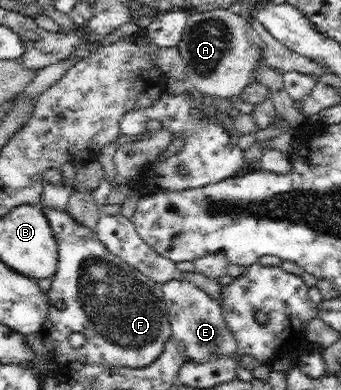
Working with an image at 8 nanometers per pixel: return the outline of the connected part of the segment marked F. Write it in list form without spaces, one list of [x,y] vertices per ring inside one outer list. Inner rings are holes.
[[[41,207],[49,220],[58,247],[57,272],[52,278],[51,289],[47,292],[49,317],[43,323],[41,331],[34,334],[42,338],[50,361],[61,365],[61,369],[83,366],[87,363],[100,363],[106,369],[113,369],[119,365],[141,369],[151,365],[151,362],[161,355],[165,341],[172,337],[162,285],[152,281],[129,263],[123,262],[117,255],[111,254],[98,238],[96,230],[79,225],[66,209]],[[59,301],[65,304],[64,308],[55,307]],[[73,333],[81,333],[86,337],[86,342],[80,348],[73,348],[67,340]]]

